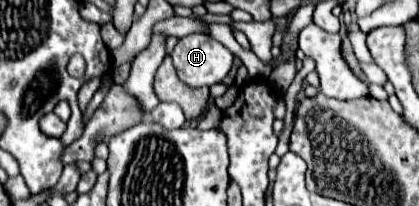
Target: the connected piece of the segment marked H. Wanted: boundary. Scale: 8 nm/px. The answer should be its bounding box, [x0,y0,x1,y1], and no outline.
[170,33,234,87]

